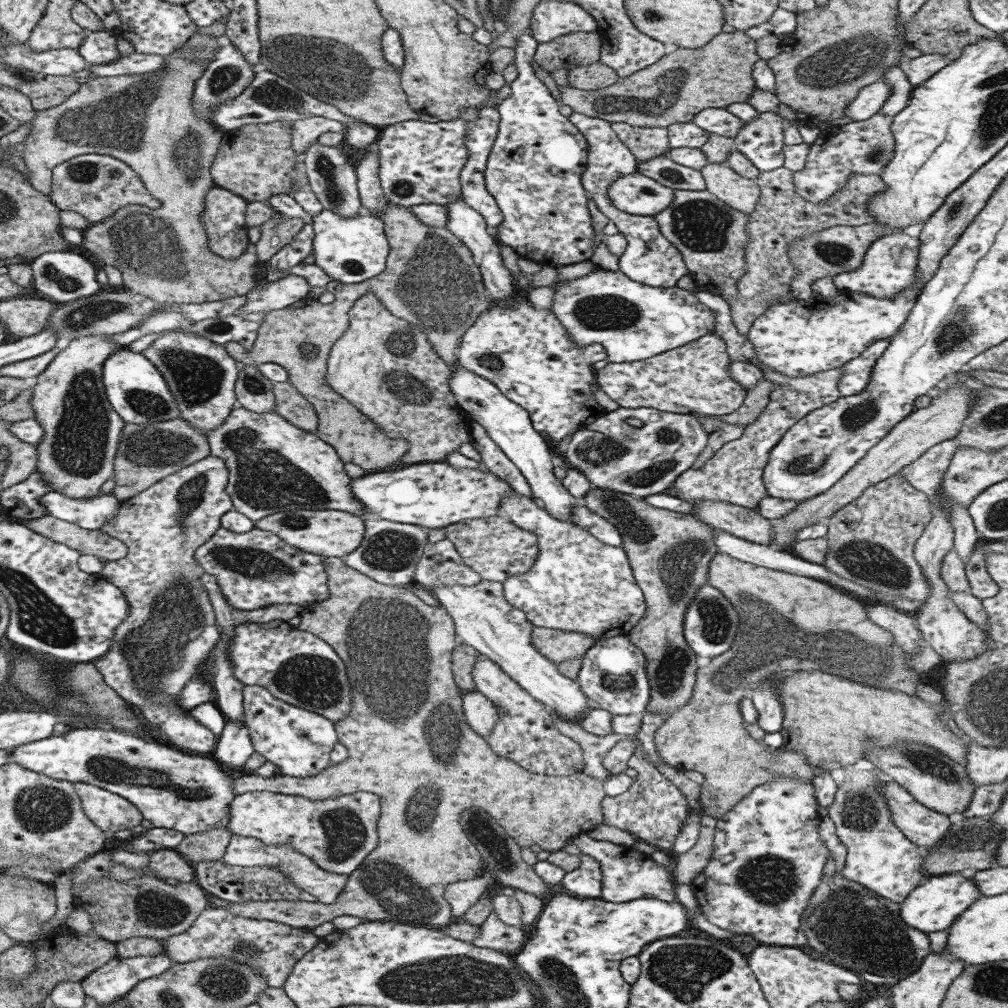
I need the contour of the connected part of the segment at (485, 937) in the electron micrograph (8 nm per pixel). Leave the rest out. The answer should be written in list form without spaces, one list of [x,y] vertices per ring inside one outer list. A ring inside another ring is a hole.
[[[494,912],[479,926],[481,933],[478,938],[474,938],[472,945],[485,947],[502,953],[512,954],[524,947],[529,931],[517,926],[507,925],[498,918]]]

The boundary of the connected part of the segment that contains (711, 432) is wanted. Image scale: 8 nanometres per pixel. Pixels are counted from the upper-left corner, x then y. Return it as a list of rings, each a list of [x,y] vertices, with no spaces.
[[[695,415],[702,428],[708,433],[708,442],[704,450],[694,460],[692,468],[704,468],[714,454],[714,451],[720,450],[724,444],[737,439],[743,435],[743,429],[740,425],[728,424],[720,419],[711,418],[711,415]]]

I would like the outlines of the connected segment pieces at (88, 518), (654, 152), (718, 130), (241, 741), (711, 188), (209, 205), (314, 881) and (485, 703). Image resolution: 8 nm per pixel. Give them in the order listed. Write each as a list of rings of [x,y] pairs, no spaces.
[[[50,491],[39,498],[47,514],[86,530],[101,530],[118,511],[121,501],[114,495],[98,495],[90,499],[68,498],[56,491]]]
[[[614,122],[611,126],[635,156],[637,165],[655,156],[662,156],[671,149],[666,127],[642,128],[620,122]]]
[[[705,107],[695,114],[691,121],[694,125],[710,134],[734,138],[744,128],[744,121],[722,107]]]
[[[242,718],[242,723],[237,723],[236,721],[225,721],[225,727],[219,734],[219,740],[217,741],[217,745],[211,755],[216,758],[223,769],[232,771],[242,770],[244,763],[250,758],[250,755],[254,751],[255,748],[250,736],[249,728]]]
[[[708,163],[702,170],[706,190],[728,206],[744,214],[750,214],[760,198],[760,189],[755,179],[740,176],[730,166]]]
[[[214,186],[205,196],[204,210],[201,214],[201,222],[207,234],[209,249],[222,258],[238,258],[250,244],[246,226],[246,205],[249,203],[245,198]]]
[[[232,836],[229,846],[225,849],[222,859],[225,863],[231,865],[240,865],[246,868],[253,866],[269,866],[268,868],[276,868],[280,870],[284,876],[290,878],[290,882],[294,886],[298,886],[300,890],[306,891],[309,895],[314,896],[314,900],[322,904],[332,904],[337,898],[346,881],[348,874],[332,874],[322,870],[311,858],[296,852],[292,846],[288,844],[280,844],[280,846],[268,846],[264,842],[260,842],[258,838],[244,838],[242,836]]]
[[[476,690],[465,692],[462,697],[461,707],[470,728],[480,736],[490,736],[500,716],[496,706]]]

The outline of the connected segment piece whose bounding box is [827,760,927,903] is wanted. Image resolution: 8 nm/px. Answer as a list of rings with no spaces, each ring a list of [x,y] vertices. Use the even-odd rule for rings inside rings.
[[[862,760],[843,769],[845,779],[837,787],[832,807],[827,810],[827,816],[834,822],[838,839],[846,846],[847,856],[842,876],[891,902],[901,903],[920,886],[926,875],[921,864],[927,856],[927,850],[914,845],[892,823],[892,815],[881,788],[882,773],[878,768],[870,761]]]

